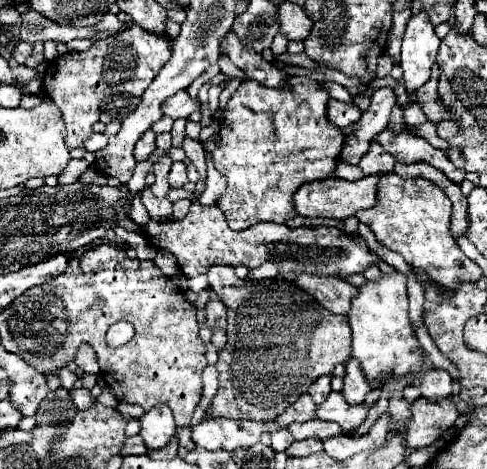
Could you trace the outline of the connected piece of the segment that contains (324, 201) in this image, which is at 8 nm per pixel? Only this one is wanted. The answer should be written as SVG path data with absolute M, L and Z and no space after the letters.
M379 175L363 177L359 181L345 181L345 179L323 179L311 181L297 189L293 197L293 205L297 215L301 217L327 217L327 219L347 219L355 215L359 209L369 209L375 205L375 191L377 191Z

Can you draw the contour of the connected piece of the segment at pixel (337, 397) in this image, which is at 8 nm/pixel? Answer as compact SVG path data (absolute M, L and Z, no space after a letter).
M329 393L329 397L317 407L317 419L337 421L345 433L357 429L367 419L367 405L349 405L341 393Z

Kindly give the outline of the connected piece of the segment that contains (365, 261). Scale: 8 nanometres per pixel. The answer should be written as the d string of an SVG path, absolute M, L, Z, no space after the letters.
M193 203L191 211L181 221L157 223L151 221L145 225L147 239L171 251L177 257L179 269L187 277L197 277L209 271L209 265L227 265L227 267L259 267L265 261L277 263L279 271L299 271L299 273L325 273L335 277L349 277L353 273L363 273L367 265L379 259L359 235L347 235L335 227L317 227L317 229L289 229L279 223L257 223L245 231L233 231L227 227L227 221L217 209L217 205L205 207Z

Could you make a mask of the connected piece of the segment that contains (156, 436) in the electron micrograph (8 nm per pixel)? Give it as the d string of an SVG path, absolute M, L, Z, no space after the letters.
M157 405L147 411L141 419L141 437L149 449L163 449L169 439L177 433L173 411L167 405Z

